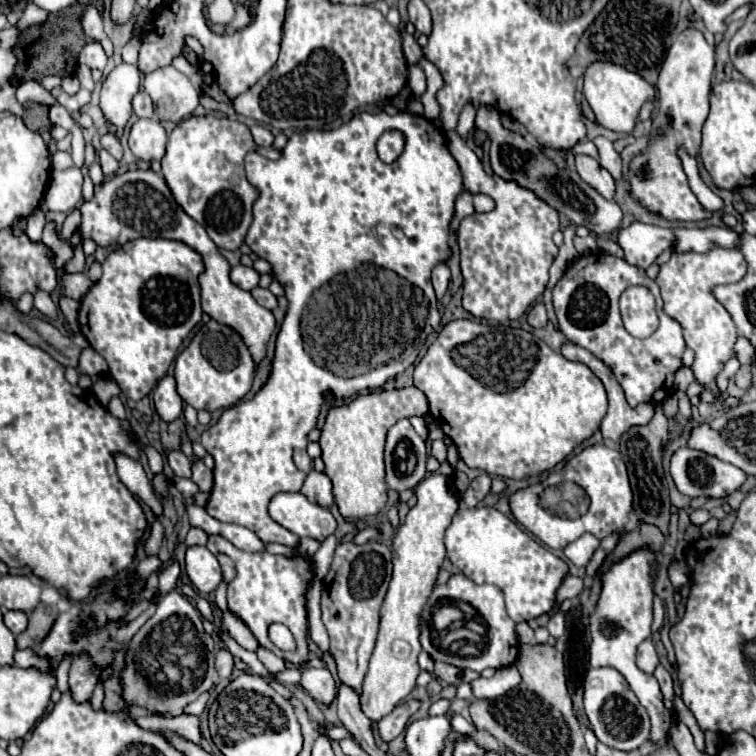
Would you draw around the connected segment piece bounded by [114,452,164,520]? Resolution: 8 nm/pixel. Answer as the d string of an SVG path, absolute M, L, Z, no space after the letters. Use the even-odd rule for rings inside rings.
M116 452L114 454L114 462L116 462L116 470L118 470L118 476L122 480L122 484L132 492L136 494L140 500L146 502L148 508L152 508L156 520L162 520L162 504L158 502L158 496L154 494L150 482L148 482L148 476L142 468L142 462L138 458L130 458L126 454L120 454Z

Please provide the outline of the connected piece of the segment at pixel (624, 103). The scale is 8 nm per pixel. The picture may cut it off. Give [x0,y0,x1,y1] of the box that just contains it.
[584,62,656,134]

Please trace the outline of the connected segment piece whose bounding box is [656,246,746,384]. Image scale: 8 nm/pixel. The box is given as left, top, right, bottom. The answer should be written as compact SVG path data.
M714 246L708 254L674 252L672 258L662 264L660 274L656 278L656 284L660 286L664 298L666 314L680 322L680 326L684 328L686 346L696 352L696 362L692 364L692 370L700 384L716 380L718 372L730 360L738 338L732 316L712 296L712 288L722 282L738 282L744 278L744 274L746 262L742 250L724 250L720 246Z

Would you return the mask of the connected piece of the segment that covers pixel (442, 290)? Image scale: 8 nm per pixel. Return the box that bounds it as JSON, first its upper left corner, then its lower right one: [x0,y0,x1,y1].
[432,264,450,300]

